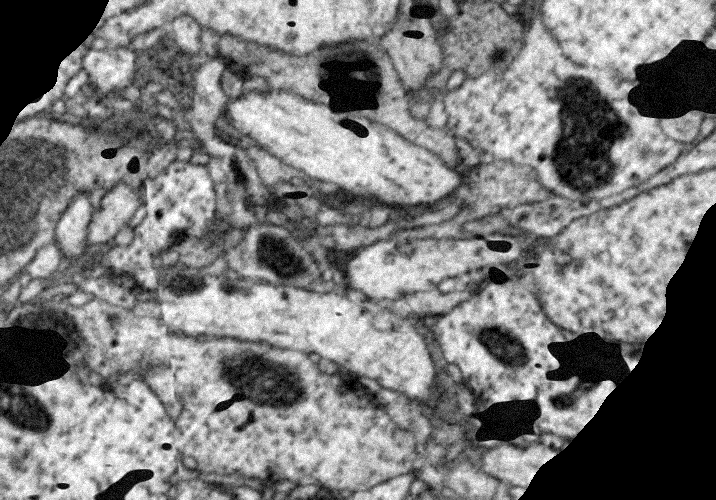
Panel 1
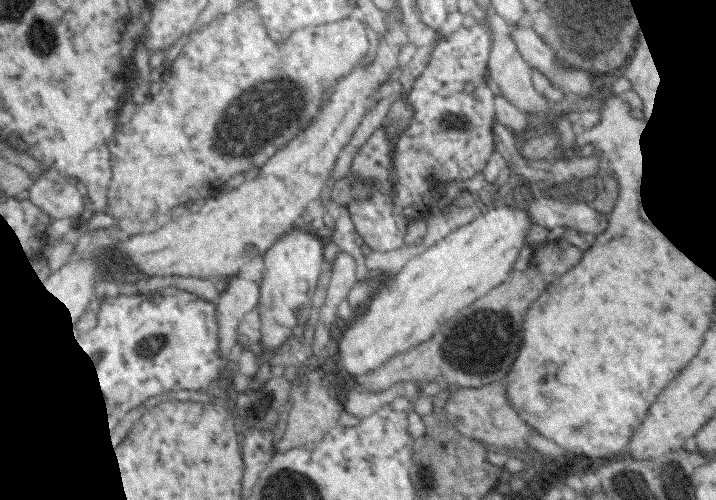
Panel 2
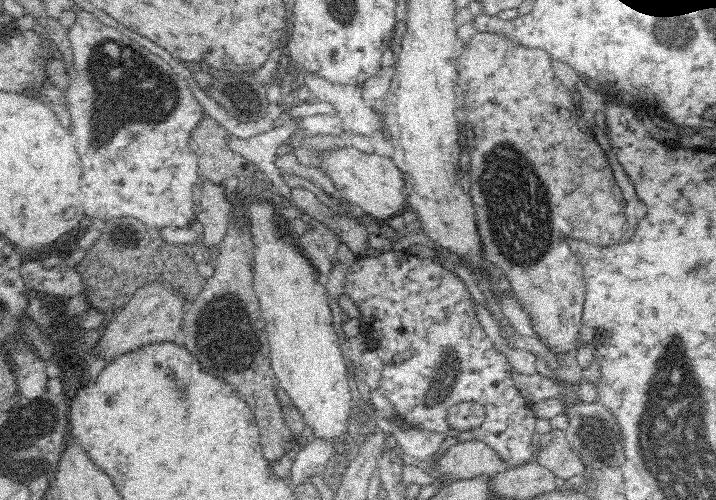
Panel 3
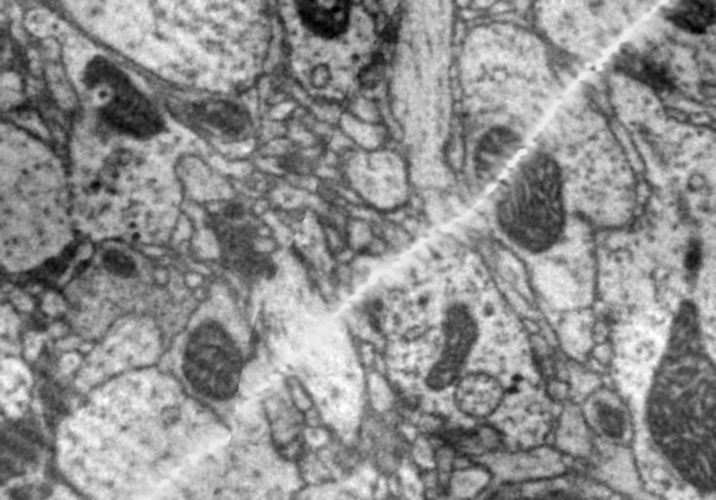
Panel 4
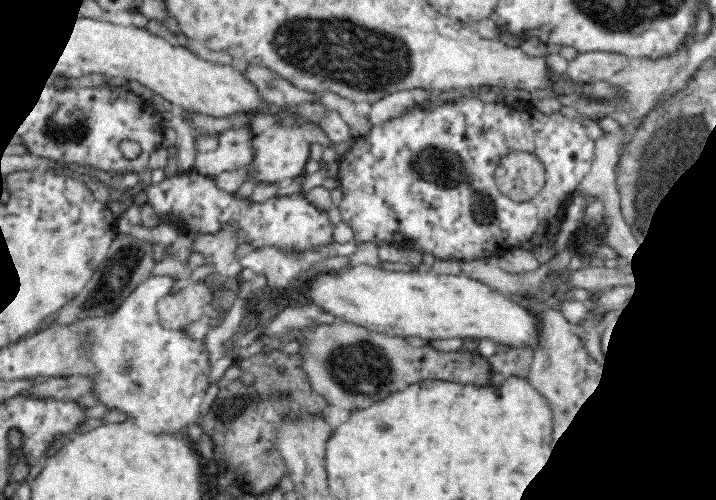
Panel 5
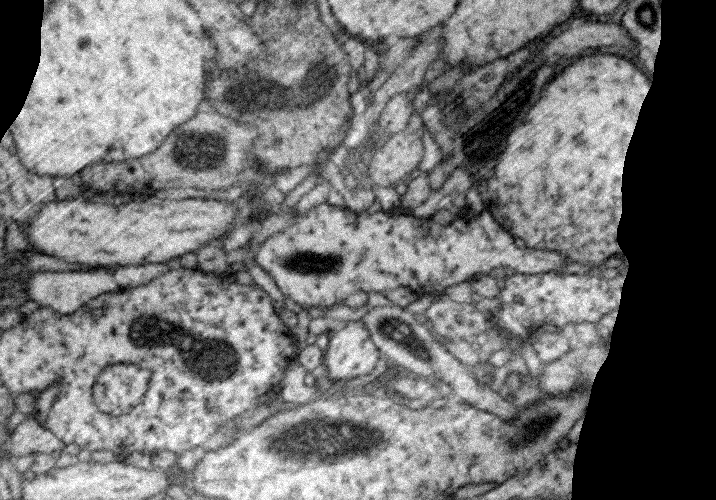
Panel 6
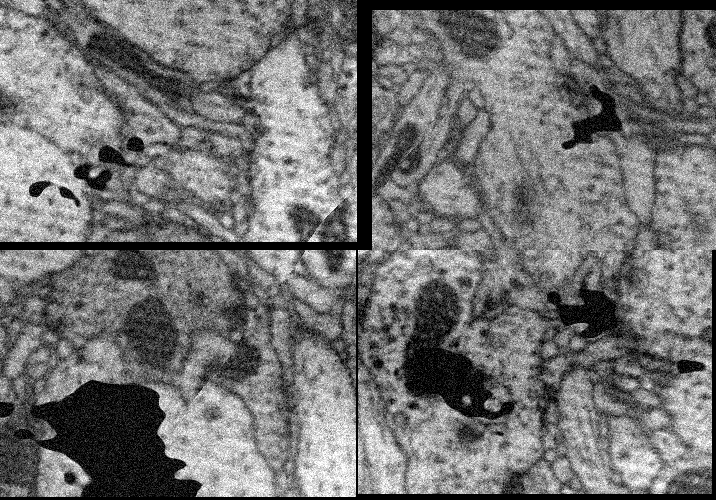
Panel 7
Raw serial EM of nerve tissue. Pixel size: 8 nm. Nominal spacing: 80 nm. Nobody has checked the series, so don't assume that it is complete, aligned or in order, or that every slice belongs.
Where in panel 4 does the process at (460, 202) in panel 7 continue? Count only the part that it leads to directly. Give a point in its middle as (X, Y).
(379, 176)

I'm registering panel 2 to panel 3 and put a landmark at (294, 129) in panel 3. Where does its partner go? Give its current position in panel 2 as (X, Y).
(268, 353)

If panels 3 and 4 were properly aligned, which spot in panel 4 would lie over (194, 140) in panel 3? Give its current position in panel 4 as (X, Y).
(182, 162)

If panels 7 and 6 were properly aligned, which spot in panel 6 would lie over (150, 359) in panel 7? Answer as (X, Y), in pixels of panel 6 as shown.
(223, 86)

